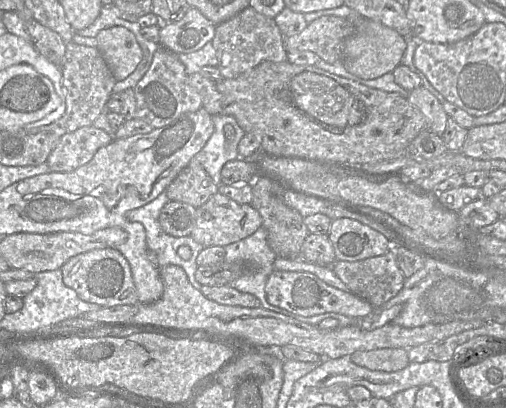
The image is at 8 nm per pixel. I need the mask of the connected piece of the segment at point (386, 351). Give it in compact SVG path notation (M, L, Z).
M382 348L370 351L357 351L350 355L351 361L369 370L397 372L408 366L408 349Z

